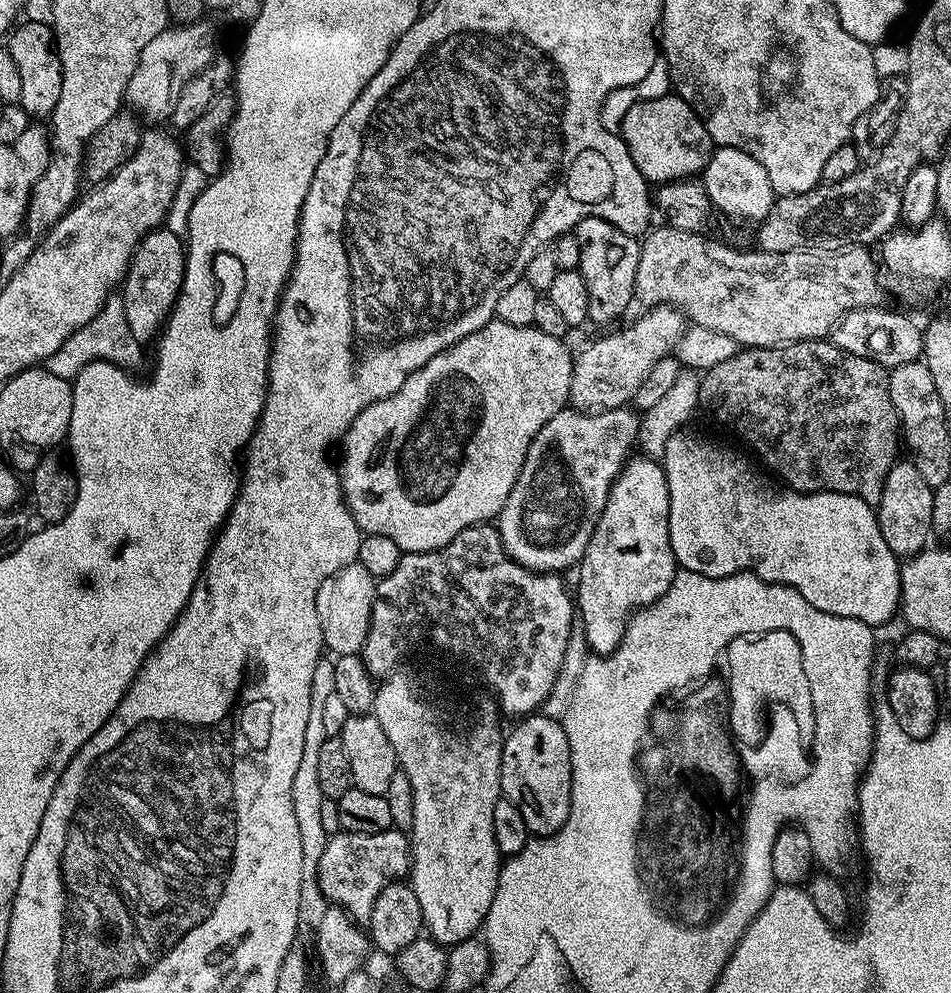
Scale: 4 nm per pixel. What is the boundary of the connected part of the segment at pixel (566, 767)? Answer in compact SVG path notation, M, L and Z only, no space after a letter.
M529 714L512 728L512 733L504 736L502 746L502 766L500 767L500 790L503 799L514 802L522 813L529 833L533 837L554 835L566 822L570 814L570 790L572 789L572 763L570 762L570 742L566 738L563 723L543 714Z

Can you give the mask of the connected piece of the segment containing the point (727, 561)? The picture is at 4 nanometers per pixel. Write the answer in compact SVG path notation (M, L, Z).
M679 430L666 442L662 457L668 493L670 494L670 514L668 529L670 530L670 546L680 568L690 570L694 574L706 574L706 578L726 578L736 572L751 571L767 584L785 584L802 594L810 606L818 606L826 614L838 614L842 618L857 620L869 626L884 624L893 615L897 615L900 607L900 565L901 561L886 546L886 538L882 538L882 530L878 526L876 509L862 498L837 492L796 492L779 483L771 484L760 477L761 469L751 464L740 452L731 452L728 448L719 448L708 440L699 440L696 436L687 436L687 431Z

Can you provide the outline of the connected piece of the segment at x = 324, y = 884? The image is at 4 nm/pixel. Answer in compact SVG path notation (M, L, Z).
M400 830L362 834L338 831L329 835L322 862L318 862L320 891L325 901L344 909L353 920L366 922L378 894L387 884L409 875L412 866L412 846L409 837Z

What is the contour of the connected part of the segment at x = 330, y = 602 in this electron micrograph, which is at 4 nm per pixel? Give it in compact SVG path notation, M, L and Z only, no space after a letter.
M357 562L347 564L342 570L330 574L330 578L326 578L326 582L322 582L322 586L318 586L318 598L316 599L318 622L322 625L322 638L324 639L325 649L329 653L332 651L331 655L333 657L363 653L366 634L370 630L370 618L374 610L376 581L377 577L372 576L370 570L366 570L366 566L362 566Z

